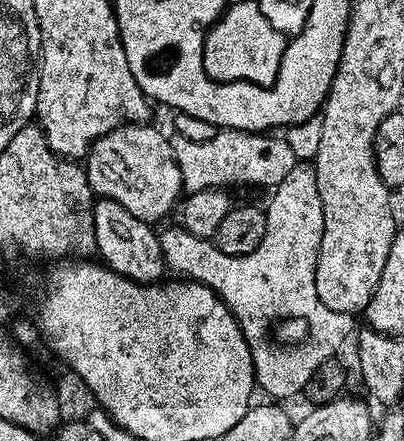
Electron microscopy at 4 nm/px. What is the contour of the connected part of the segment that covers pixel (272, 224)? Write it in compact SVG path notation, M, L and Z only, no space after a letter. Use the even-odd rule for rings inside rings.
M299 161L292 172L278 186L273 187L270 203L265 203L266 231L264 240L260 240L260 248L256 252L248 252L244 256L228 256L220 252L208 239L200 239L185 230L181 224L170 226L158 234L162 255L166 261L165 269L171 275L182 280L199 282L212 288L230 307L238 320L238 327L244 332L248 348L254 361L254 381L257 389L271 394L271 399L294 398L305 391L306 385L312 380L313 373L324 361L335 357L337 348L344 336L356 329L355 315L337 314L332 308L324 308L320 304L320 296L316 296L316 264L320 252L320 240L324 236L324 208L320 200L320 188L316 184L316 172L309 161ZM281 318L299 318L310 329L310 339L298 342L295 346L277 346L270 339L270 325Z

